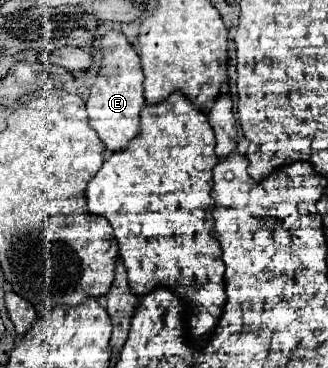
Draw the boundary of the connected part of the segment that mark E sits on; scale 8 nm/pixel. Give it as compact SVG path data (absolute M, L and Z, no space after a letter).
M109 31L105 37L97 39L101 45L103 67L97 73L97 81L91 87L91 95L87 99L89 125L97 131L105 149L115 153L119 149L127 149L129 141L139 135L139 113L145 103L143 97L143 71L139 63L139 55L129 45L125 35L117 31Z

